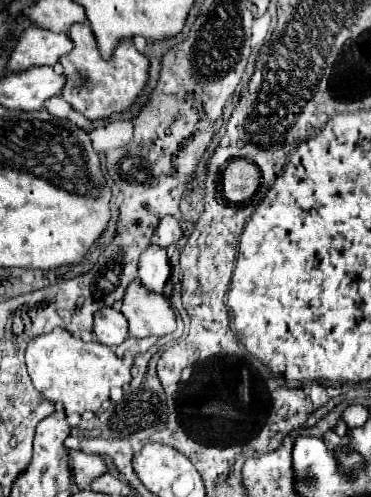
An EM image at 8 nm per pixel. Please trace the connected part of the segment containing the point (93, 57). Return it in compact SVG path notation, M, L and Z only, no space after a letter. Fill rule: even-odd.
M87 22L71 26L69 36L75 42L75 50L71 50L71 54L65 54L63 60L59 60L59 64L63 66L63 74L67 74L63 98L77 112L85 114L91 120L105 120L113 114L127 112L149 82L149 60L135 50L133 42L123 42L123 46L115 50L115 58L111 58L111 62L103 60Z

